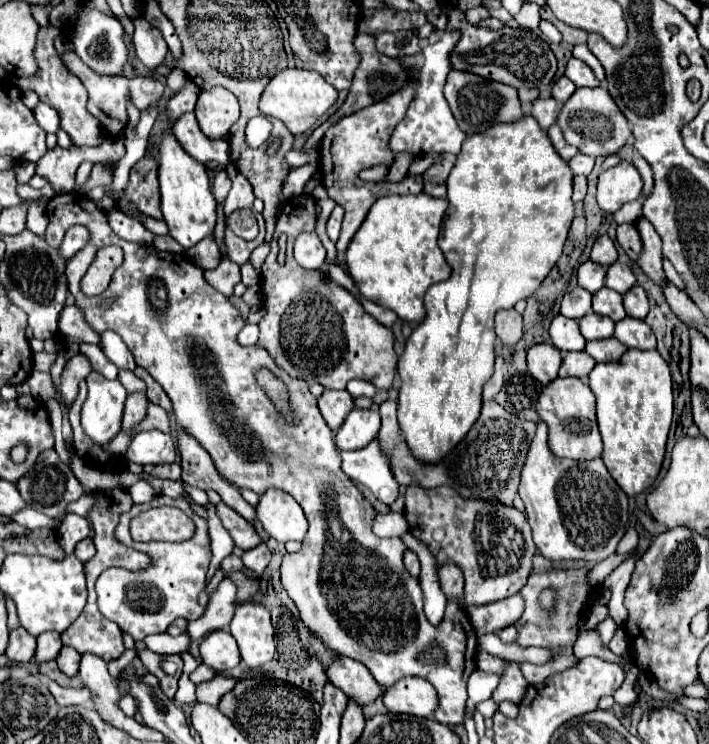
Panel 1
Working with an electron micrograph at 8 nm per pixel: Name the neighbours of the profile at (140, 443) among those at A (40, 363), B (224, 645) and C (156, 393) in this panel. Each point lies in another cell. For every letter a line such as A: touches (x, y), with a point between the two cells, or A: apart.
A: apart
B: apart
C: apart

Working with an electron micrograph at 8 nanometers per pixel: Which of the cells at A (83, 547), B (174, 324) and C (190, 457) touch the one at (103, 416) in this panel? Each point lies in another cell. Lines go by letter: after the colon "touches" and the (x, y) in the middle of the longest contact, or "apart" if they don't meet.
A: apart
B: apart
C: apart

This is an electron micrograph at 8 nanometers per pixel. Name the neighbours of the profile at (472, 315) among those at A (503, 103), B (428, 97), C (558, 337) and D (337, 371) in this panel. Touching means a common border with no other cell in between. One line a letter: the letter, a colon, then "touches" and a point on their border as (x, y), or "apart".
A: touches (495, 124)
B: touches (461, 146)
C: apart
D: touches (396, 367)

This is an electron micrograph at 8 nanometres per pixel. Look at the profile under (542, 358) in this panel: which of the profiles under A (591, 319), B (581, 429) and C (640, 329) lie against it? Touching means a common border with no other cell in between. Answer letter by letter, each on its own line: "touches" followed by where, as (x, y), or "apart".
A: apart
B: touches (550, 381)
C: apart

